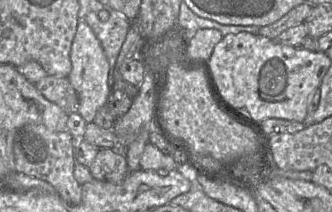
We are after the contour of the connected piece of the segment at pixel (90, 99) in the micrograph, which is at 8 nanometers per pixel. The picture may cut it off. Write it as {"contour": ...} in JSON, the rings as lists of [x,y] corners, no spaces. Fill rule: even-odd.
{"contour":[[[78,19],[70,50],[72,69],[67,79],[75,89],[78,98],[78,112],[86,123],[93,123],[97,111],[106,105],[110,90],[108,86],[109,62],[104,49],[92,29]]]}

